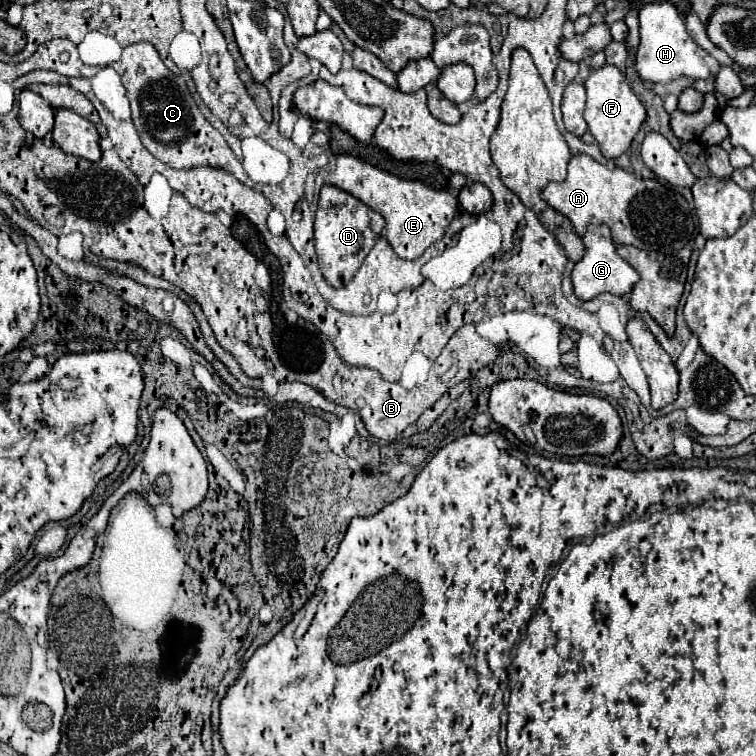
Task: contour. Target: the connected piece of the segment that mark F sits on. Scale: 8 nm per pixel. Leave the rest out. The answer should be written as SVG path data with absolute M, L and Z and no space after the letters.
M603 65L601 69L593 69L589 79L585 81L585 121L589 125L589 133L597 139L603 157L609 161L617 159L631 147L633 137L637 135L647 117L643 103L637 99L637 95L629 89L629 85L623 79L623 73L615 65Z

